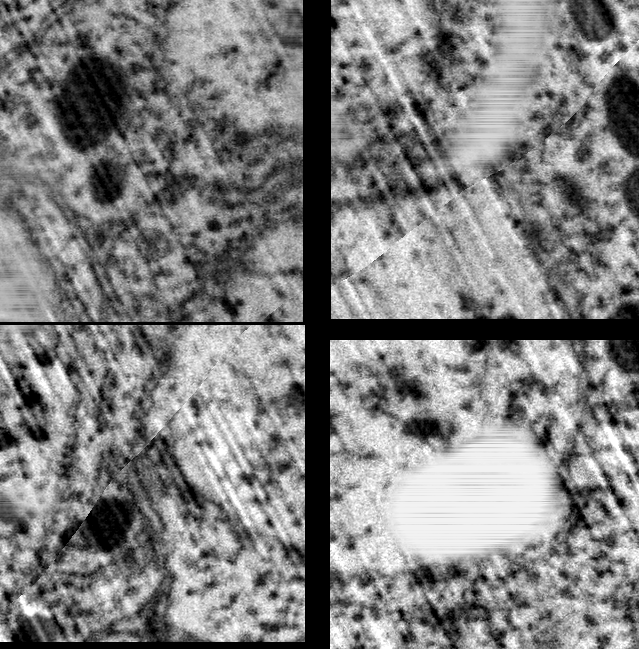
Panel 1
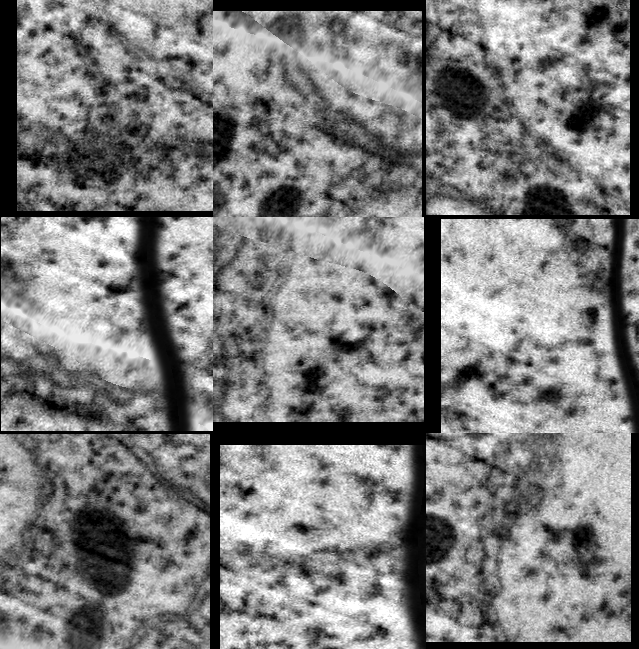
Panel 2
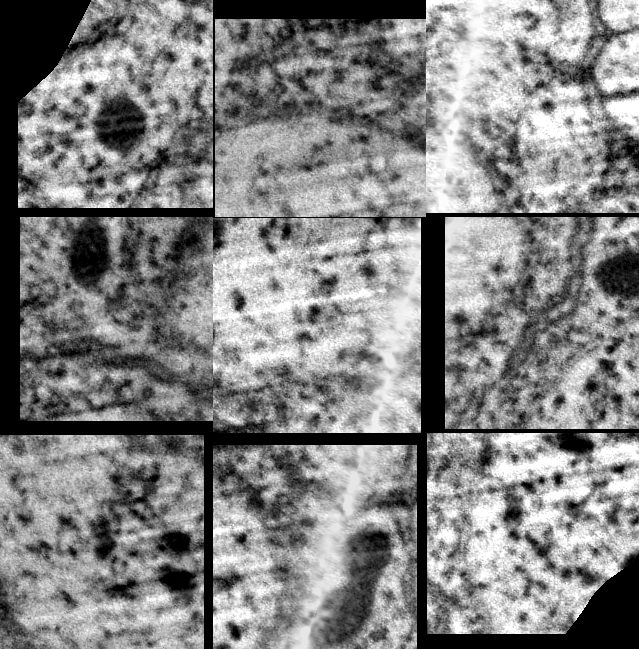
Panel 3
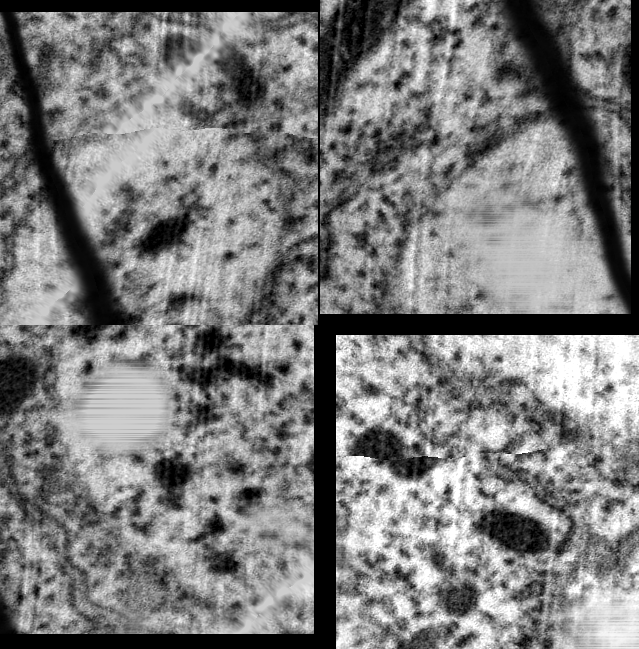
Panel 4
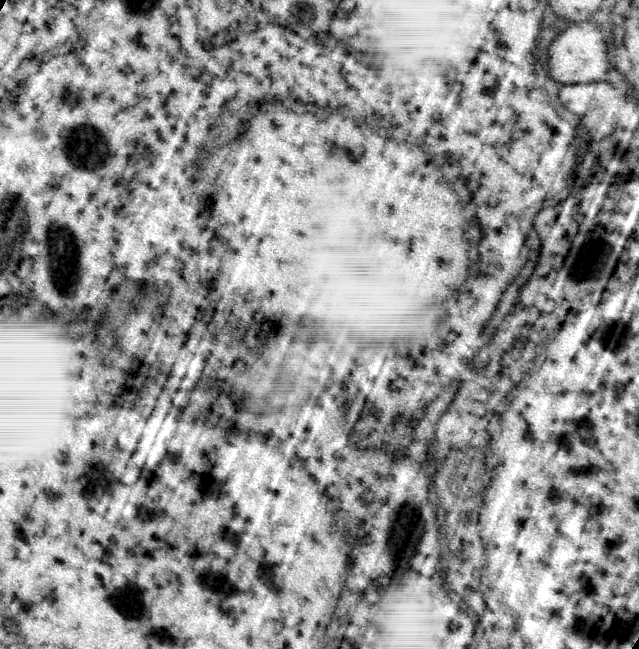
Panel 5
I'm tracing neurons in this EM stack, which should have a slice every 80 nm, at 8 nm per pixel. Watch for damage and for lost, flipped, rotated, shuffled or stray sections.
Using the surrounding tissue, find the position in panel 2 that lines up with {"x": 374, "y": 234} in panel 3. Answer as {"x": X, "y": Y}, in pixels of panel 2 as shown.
{"x": 524, "y": 428}

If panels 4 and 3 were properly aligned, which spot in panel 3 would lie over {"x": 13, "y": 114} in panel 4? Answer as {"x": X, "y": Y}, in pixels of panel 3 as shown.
{"x": 225, "y": 392}

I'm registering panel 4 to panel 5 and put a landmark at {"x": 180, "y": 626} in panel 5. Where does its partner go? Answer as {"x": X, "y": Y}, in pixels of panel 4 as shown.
{"x": 181, "y": 287}

